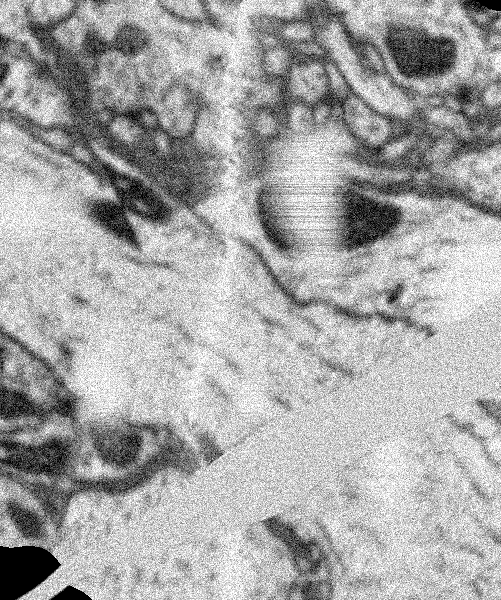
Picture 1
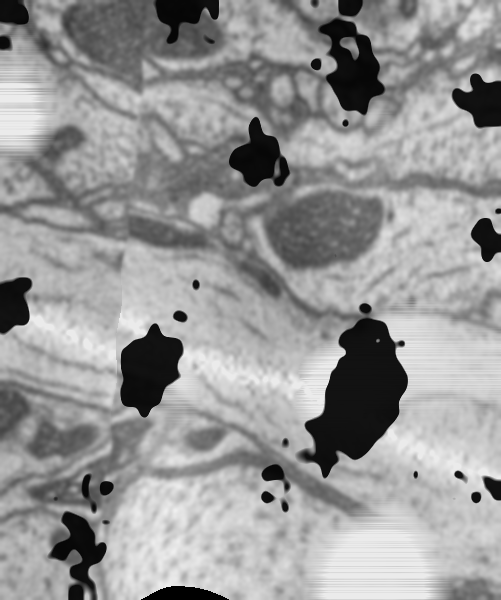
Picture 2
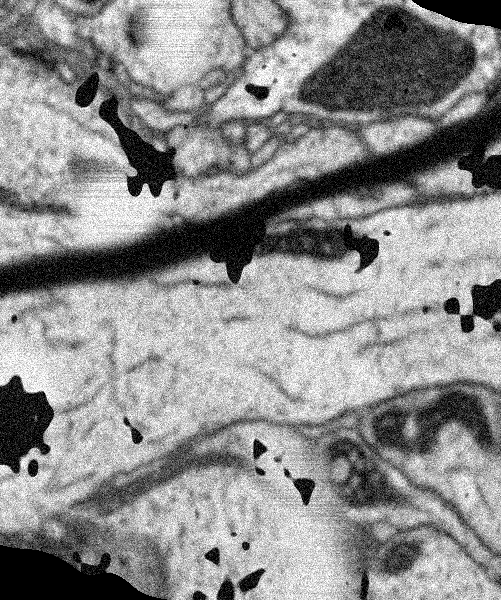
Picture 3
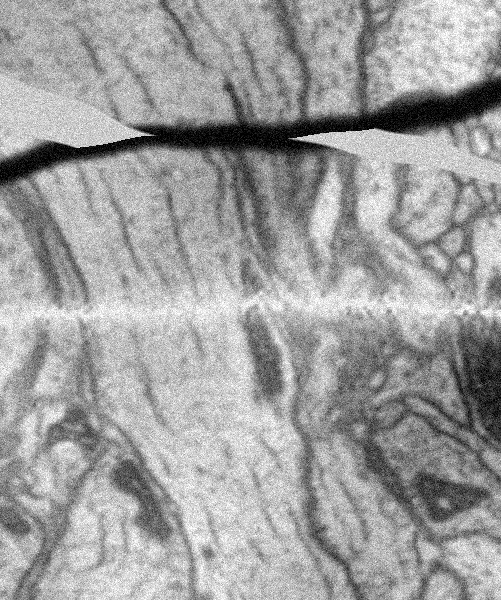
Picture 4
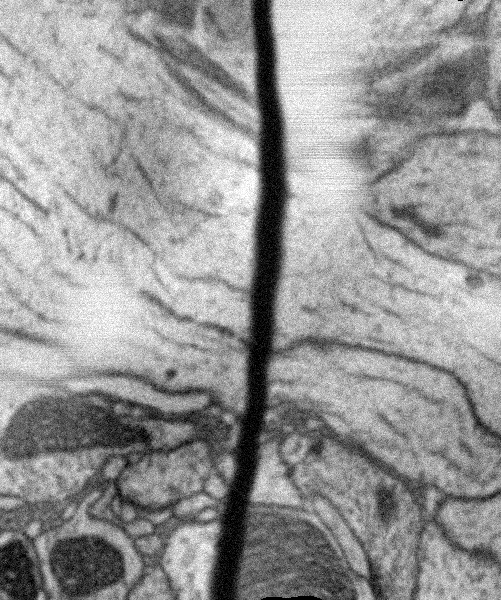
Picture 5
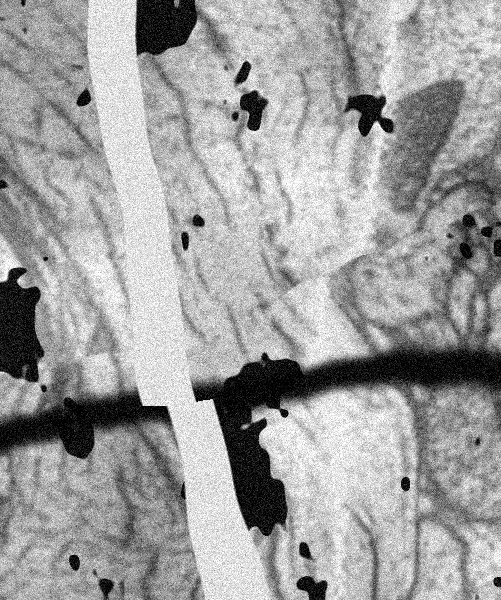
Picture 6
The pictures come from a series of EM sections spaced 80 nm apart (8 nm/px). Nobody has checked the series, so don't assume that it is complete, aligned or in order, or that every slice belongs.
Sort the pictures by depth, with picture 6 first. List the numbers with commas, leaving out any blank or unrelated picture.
6, 5, 4, 3, 2, 1

